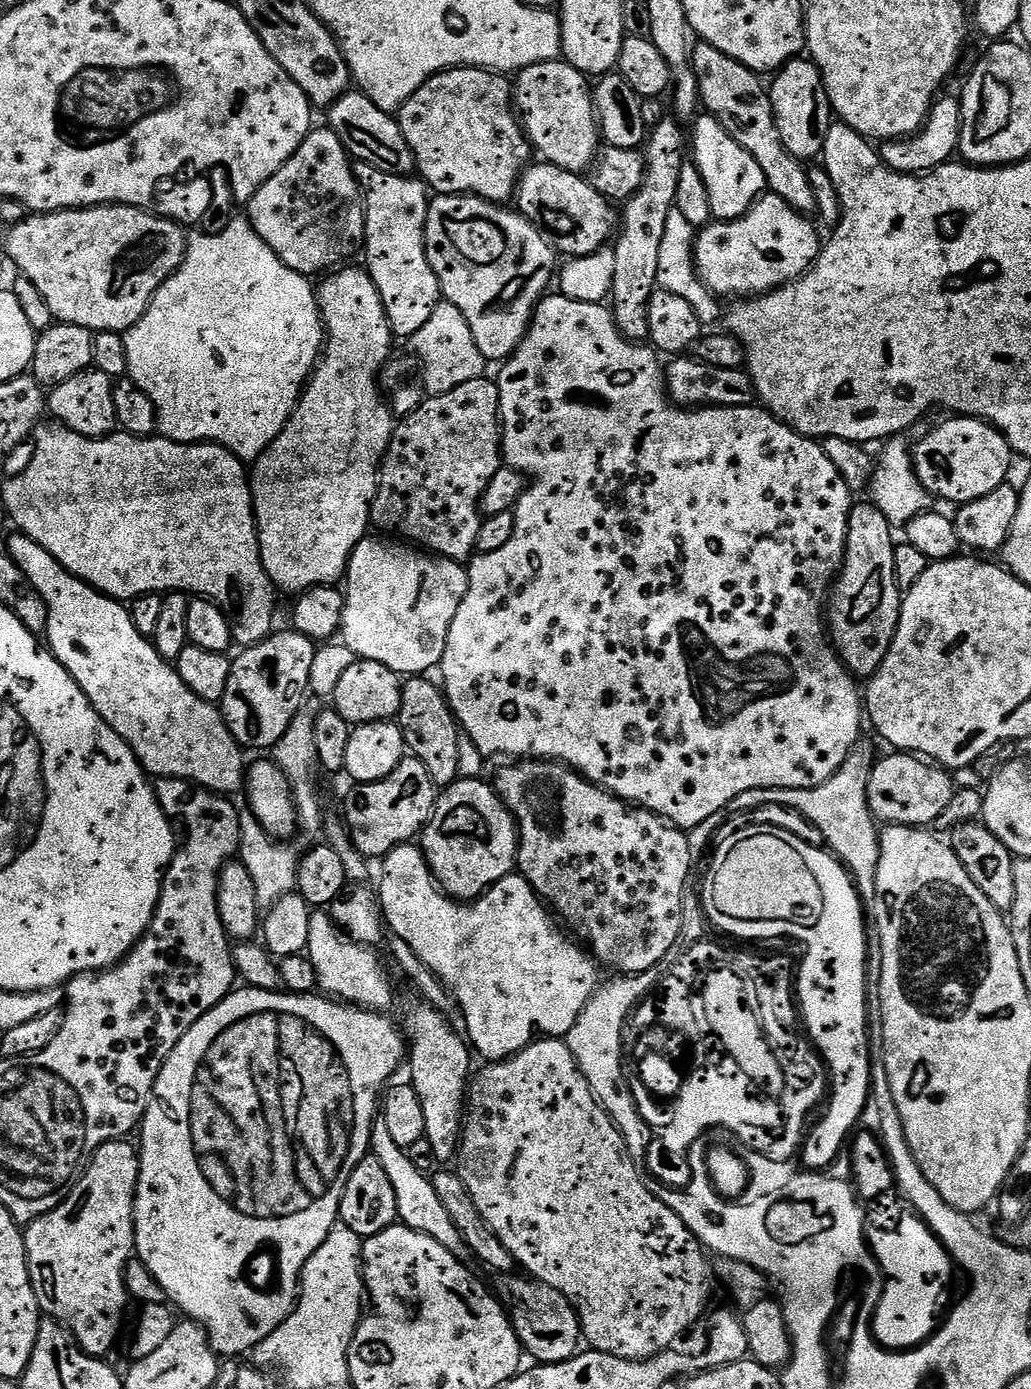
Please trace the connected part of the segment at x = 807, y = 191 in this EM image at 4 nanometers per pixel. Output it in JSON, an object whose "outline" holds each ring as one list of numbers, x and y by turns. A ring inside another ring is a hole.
{"outline":[[703,42,691,49,692,69,698,78,700,98,707,115,713,116,762,166,768,183,767,191,774,196,781,196,798,212,812,214,816,212,814,190,810,186,808,168,801,161,794,159,782,146,782,138,778,134,776,119,772,113,772,103,768,97,768,88,759,75,750,71,742,62,730,58,730,54,722,54,714,46]]}

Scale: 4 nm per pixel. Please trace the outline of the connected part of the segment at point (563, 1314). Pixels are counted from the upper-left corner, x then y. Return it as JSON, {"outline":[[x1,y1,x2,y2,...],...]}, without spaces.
{"outline":[[504,1274,497,1280,500,1281,494,1284,495,1295,512,1317,521,1349,527,1355,529,1352,536,1364,561,1364,581,1351,580,1316,576,1307,558,1294,558,1290,524,1274]]}

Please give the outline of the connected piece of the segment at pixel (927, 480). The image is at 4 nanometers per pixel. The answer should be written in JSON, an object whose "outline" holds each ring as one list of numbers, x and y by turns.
{"outline":[[957,415,955,418,948,418,952,420,944,420,937,428,932,428,924,437,921,438,917,444,912,448,912,464,916,468,918,478,922,482,924,489,928,491,933,497,941,496,944,500,949,500,952,506,963,506,974,502,978,498,983,498,985,494,990,494,990,490,998,490,998,486,1002,486,1009,479,1008,471,1012,468,1012,460,1014,461,1014,453,1011,446,1008,444,1008,439,1004,437,1003,432,999,432,997,428,993,428,987,420,978,420,970,416]]}

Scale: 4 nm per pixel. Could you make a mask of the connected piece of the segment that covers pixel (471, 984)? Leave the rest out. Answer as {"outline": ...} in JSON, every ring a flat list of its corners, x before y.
{"outline":[[409,842,398,845,394,850,390,850,382,857,381,864,384,865,380,868,378,899,380,901,382,919,387,929,393,935,402,938,402,940,406,942,406,945,410,946,411,950,414,950,414,954,417,955,422,963,424,963,427,968,437,976,441,983,445,985,448,991,452,993,459,1012,464,1015,463,1027,465,1029,468,1028,466,1036,477,1057,478,1055,485,1056,485,1061,488,1062,506,1060,510,1056,515,1056,516,1053,522,1051,524,1047,537,1038,567,1037,568,1031,574,1026,574,1022,578,1018,578,1014,582,1014,586,1002,596,993,598,987,596,968,598,969,598,964,579,943,576,943,577,945,571,944,571,942,556,929,557,921,550,915,549,909,546,907,544,901,537,896,525,876,513,874,502,878,497,884,493,884,484,895,476,897,476,899,471,902,461,902,449,896,448,893,437,884,436,880,432,877,432,871,426,862,423,851,421,851,415,843]]}

